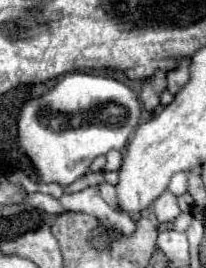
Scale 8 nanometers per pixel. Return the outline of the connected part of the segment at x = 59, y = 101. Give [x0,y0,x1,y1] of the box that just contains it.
[18,73,140,187]

